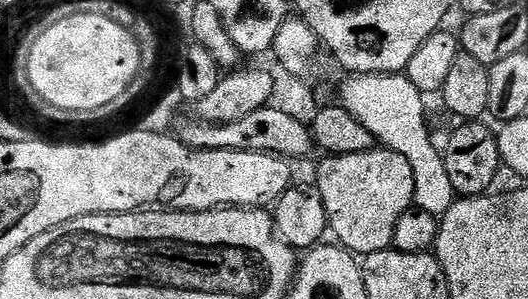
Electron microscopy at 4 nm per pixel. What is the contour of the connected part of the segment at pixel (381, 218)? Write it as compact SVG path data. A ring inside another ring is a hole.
M374 148L367 152L355 152L351 156L335 154L322 157L317 166L316 188L323 198L326 209L328 229L334 234L336 241L354 256L364 256L390 249L395 236L395 224L399 224L399 216L414 205L415 172L411 164L407 164L407 156L399 156L399 152Z

